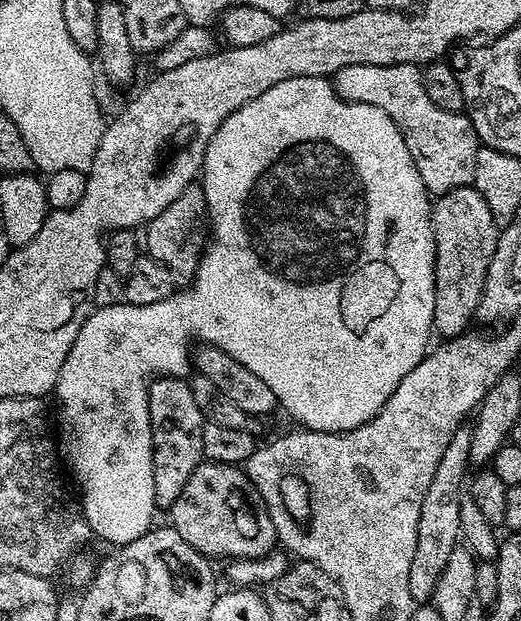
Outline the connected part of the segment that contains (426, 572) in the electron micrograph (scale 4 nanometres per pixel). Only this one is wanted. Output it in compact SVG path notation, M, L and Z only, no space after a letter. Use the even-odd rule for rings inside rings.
M468 425L458 427L456 433L444 449L436 474L428 487L424 501L421 502L420 522L417 525L417 545L413 554L409 574L409 592L416 601L429 600L433 594L439 575L447 564L461 536L460 509L464 499L466 469L470 467L471 435L473 428ZM462 493L462 497L460 497Z

